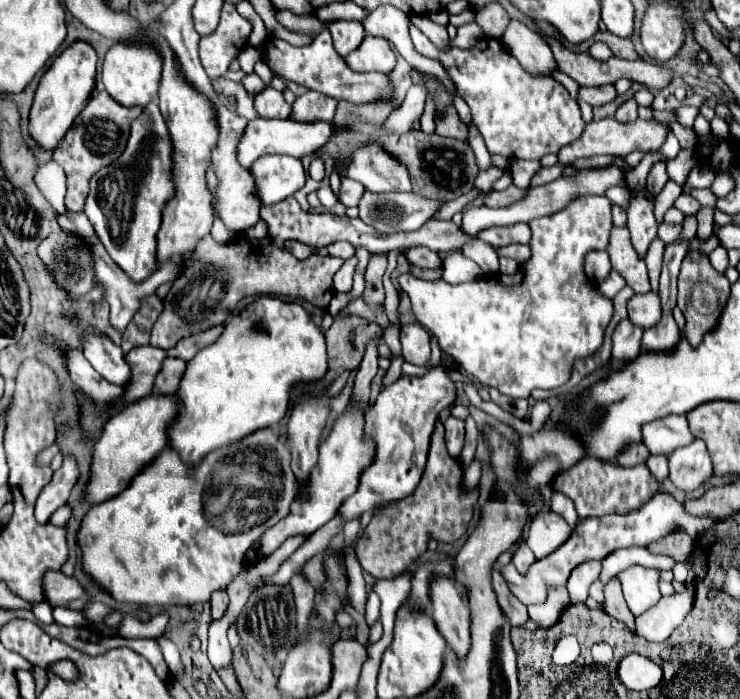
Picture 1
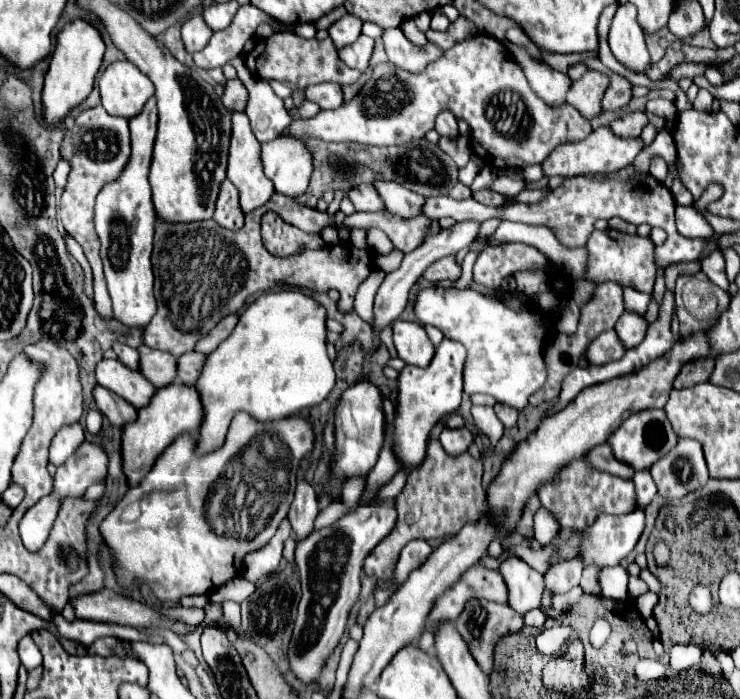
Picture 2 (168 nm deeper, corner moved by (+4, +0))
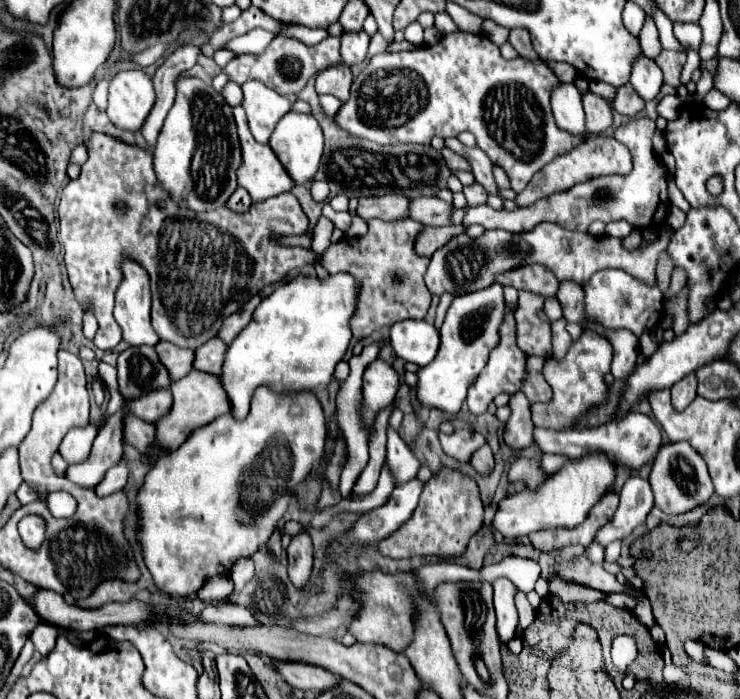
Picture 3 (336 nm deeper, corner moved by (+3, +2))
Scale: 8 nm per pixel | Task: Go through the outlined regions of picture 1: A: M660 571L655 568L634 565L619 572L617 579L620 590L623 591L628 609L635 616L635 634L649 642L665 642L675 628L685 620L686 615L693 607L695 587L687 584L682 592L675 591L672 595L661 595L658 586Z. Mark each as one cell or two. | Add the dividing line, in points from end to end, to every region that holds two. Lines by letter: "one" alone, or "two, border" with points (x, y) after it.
A: two, border (661, 595), (654, 605), (635, 617)

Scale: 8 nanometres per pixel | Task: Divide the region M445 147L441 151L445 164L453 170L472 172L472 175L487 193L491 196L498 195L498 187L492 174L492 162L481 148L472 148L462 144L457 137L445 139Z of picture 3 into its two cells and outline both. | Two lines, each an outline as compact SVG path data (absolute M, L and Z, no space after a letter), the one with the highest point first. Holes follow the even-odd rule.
M457 137L445 139L445 147L466 158L472 168L475 181L481 184L491 196L498 195L498 187L493 177L494 174L492 174L491 159L485 152L482 152L481 148L477 145L469 148L469 146L462 144Z
M446 147L443 149L443 151L441 151L441 154L444 156L445 164L448 164L448 168L450 168L451 171L463 170L472 172L469 161L467 161L466 158L463 158L463 156L456 154L456 152L453 152L453 150Z

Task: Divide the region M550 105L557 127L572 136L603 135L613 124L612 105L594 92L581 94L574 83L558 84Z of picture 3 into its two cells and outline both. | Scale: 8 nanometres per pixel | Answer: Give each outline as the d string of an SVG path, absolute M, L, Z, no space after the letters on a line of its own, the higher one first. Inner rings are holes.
M574 83L558 84L551 95L550 105L560 130L576 137L588 137L582 94Z
M594 92L582 94L582 106L586 116L588 135L603 135L613 124L612 105Z

